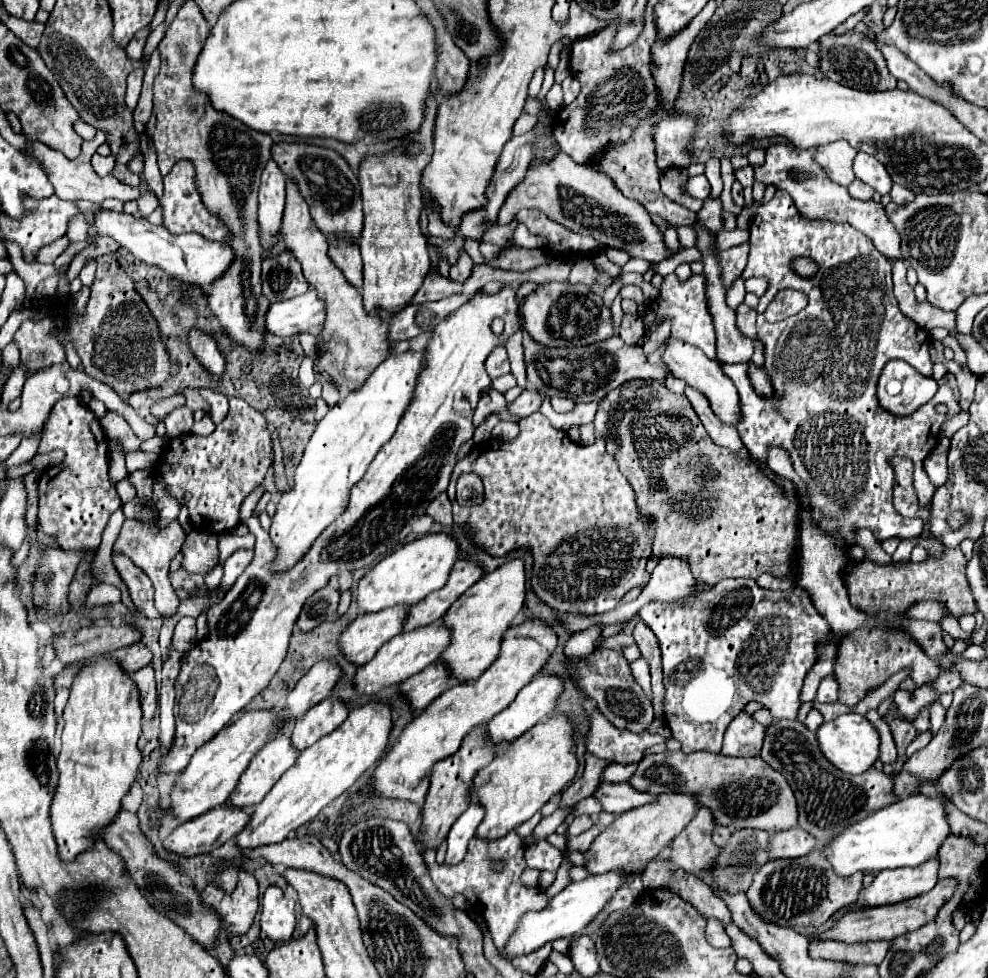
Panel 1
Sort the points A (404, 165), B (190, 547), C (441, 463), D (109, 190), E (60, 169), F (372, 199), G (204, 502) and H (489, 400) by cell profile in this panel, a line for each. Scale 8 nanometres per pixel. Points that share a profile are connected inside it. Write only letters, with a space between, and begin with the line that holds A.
A F
B
C
D E
G
H

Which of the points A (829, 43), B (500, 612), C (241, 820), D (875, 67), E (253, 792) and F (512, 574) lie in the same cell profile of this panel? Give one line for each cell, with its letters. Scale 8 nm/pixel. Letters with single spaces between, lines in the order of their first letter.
A D
B F
C
E

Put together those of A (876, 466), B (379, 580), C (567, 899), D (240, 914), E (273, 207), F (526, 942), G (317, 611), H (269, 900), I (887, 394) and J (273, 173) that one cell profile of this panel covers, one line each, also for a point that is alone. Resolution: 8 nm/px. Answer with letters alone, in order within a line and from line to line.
A
B
C F
D
E J
G
H
I

